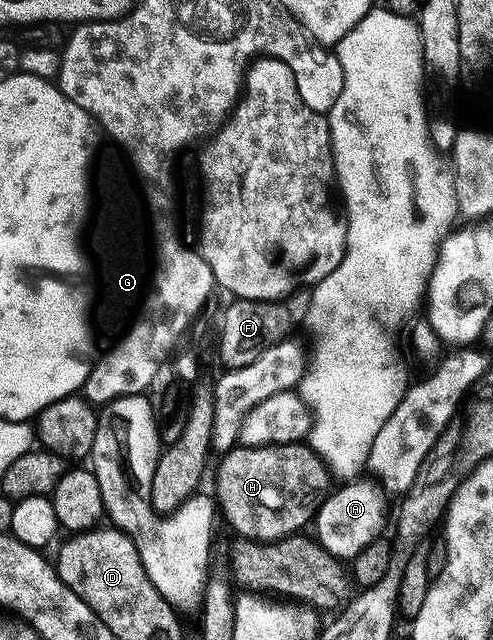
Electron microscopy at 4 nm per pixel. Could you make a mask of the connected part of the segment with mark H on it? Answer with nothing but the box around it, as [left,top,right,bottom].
[213,444,328,541]

